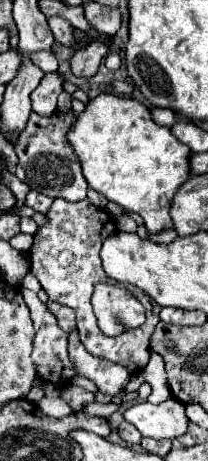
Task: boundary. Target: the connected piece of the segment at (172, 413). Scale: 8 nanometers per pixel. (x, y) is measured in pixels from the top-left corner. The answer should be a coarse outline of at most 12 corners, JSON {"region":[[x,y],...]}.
{"region":[[137,403],[123,413],[143,437],[175,439],[187,431],[185,405]]}

